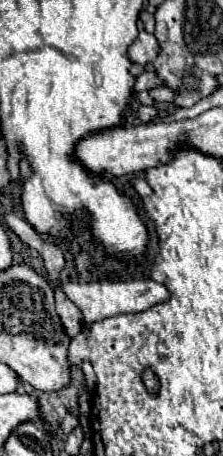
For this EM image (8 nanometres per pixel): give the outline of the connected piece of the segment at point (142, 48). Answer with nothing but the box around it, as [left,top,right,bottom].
[128,18,158,66]

